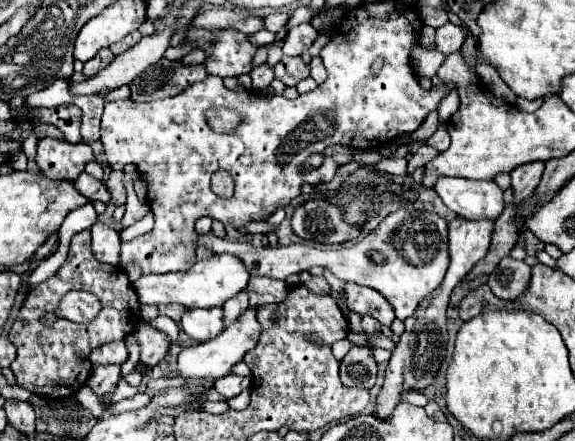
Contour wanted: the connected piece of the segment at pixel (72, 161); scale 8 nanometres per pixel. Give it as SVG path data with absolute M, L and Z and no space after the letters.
M41 138L37 146L37 166L51 180L75 180L85 164L93 160L91 146L85 142L69 144L53 138Z

